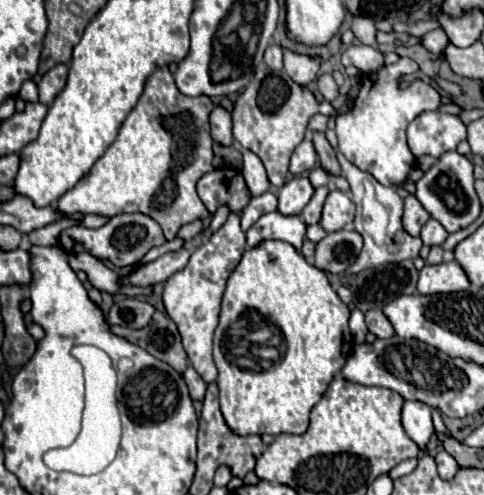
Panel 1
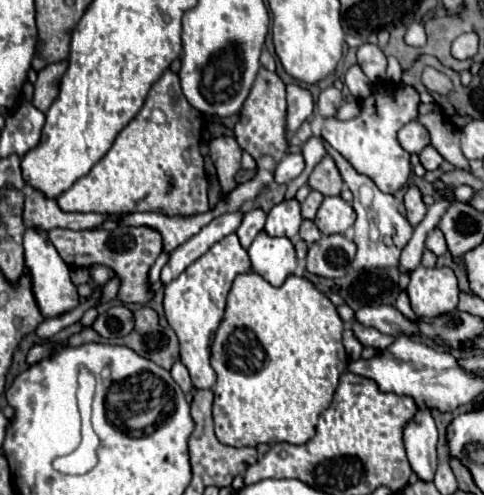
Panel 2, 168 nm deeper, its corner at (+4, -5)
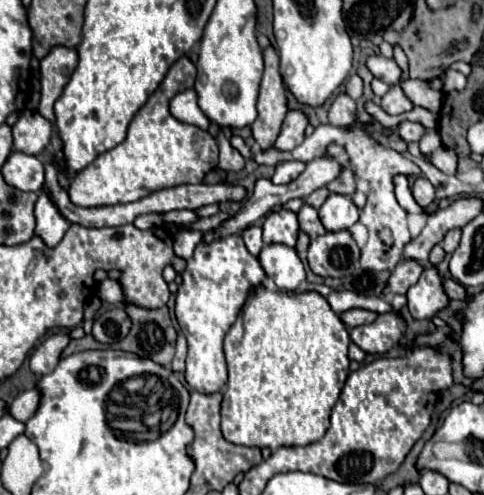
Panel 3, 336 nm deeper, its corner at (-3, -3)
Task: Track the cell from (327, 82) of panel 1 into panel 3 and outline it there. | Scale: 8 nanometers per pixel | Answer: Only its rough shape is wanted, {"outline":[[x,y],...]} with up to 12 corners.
{"outline":[[340,93],[328,111],[334,127],[356,123],[356,101]]}

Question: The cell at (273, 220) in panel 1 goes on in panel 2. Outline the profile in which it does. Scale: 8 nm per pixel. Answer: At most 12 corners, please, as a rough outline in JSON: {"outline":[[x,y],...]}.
{"outline":[[261,231],[247,251],[253,271],[275,287],[295,271],[287,237]]}

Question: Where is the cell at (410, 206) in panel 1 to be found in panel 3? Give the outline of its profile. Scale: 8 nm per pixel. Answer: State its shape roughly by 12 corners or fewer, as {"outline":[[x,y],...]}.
{"outline":[[418,177],[412,195],[422,207],[434,201],[434,185]]}

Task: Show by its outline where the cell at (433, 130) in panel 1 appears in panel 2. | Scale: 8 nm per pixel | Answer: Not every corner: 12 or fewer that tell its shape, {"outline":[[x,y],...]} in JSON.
{"outline":[[419,121],[399,131],[407,153],[419,155],[431,145],[429,131]]}

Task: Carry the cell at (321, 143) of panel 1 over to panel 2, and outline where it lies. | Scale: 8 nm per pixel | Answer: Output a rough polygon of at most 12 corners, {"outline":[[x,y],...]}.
{"outline":[[329,155],[309,175],[311,189],[339,195],[343,179]]}

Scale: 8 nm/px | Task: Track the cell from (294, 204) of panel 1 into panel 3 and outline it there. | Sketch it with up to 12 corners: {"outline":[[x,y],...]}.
{"outline":[[280,209],[264,221],[264,245],[296,245],[296,213]]}

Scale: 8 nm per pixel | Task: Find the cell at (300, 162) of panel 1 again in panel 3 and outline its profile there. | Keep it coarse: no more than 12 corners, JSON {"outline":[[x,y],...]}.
{"outline":[[284,161],[276,165],[272,183],[286,185],[294,181],[304,163]]}

